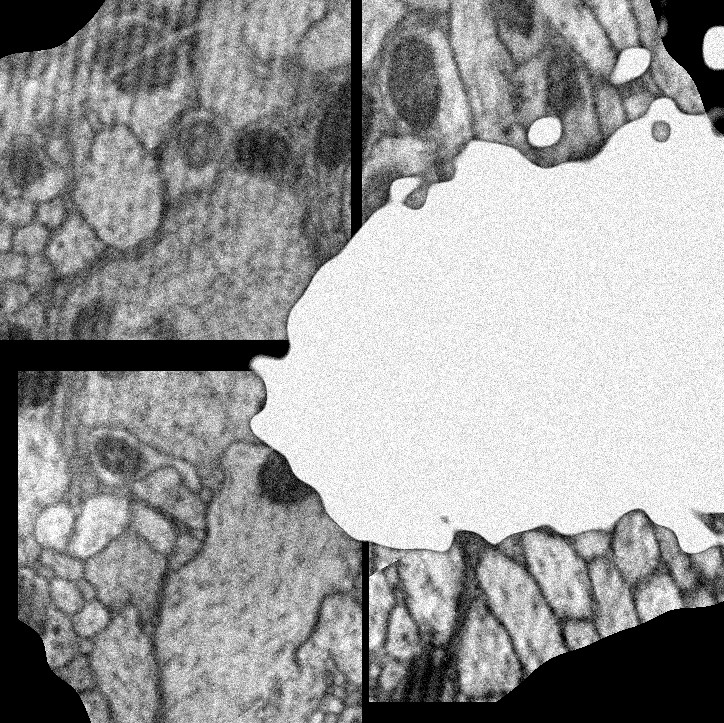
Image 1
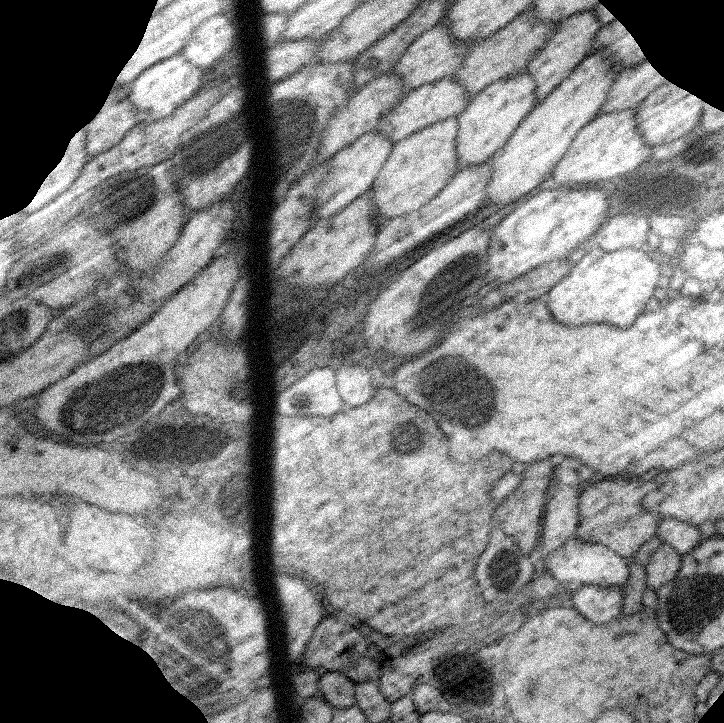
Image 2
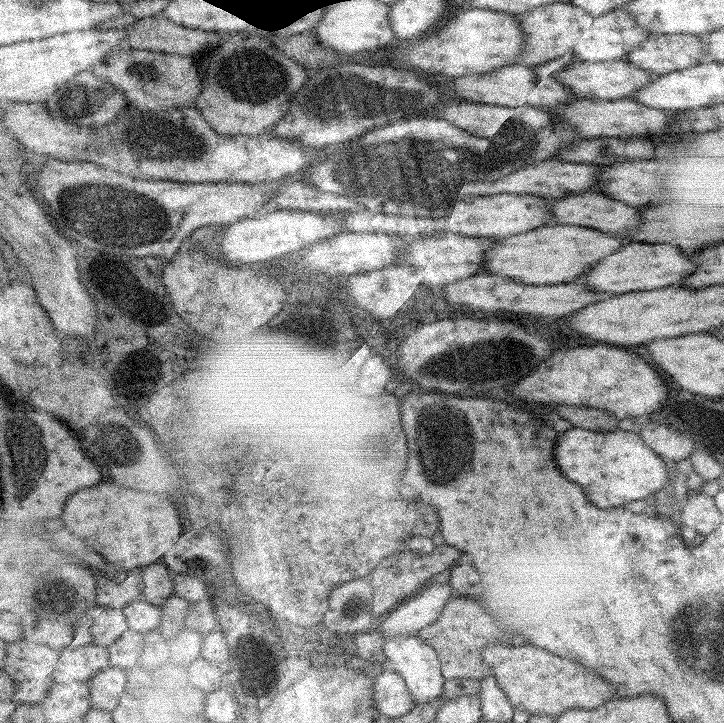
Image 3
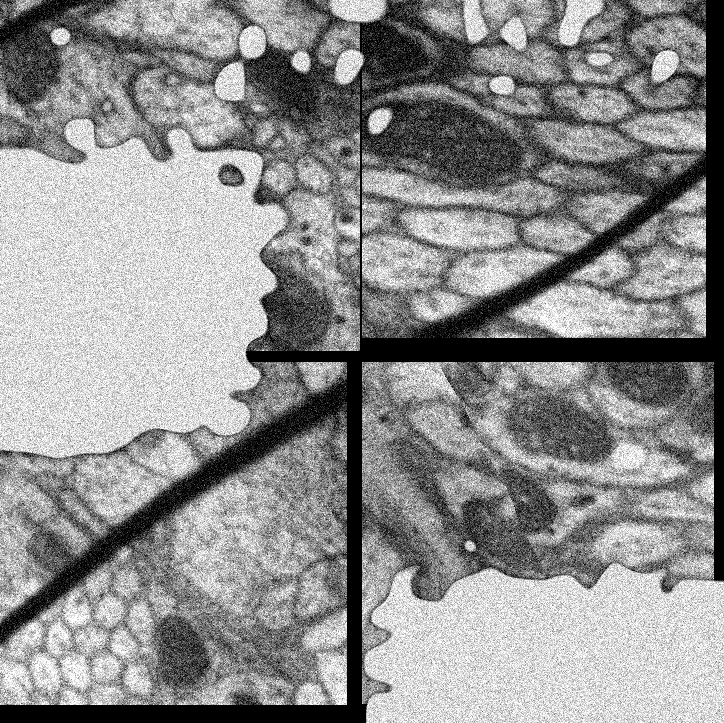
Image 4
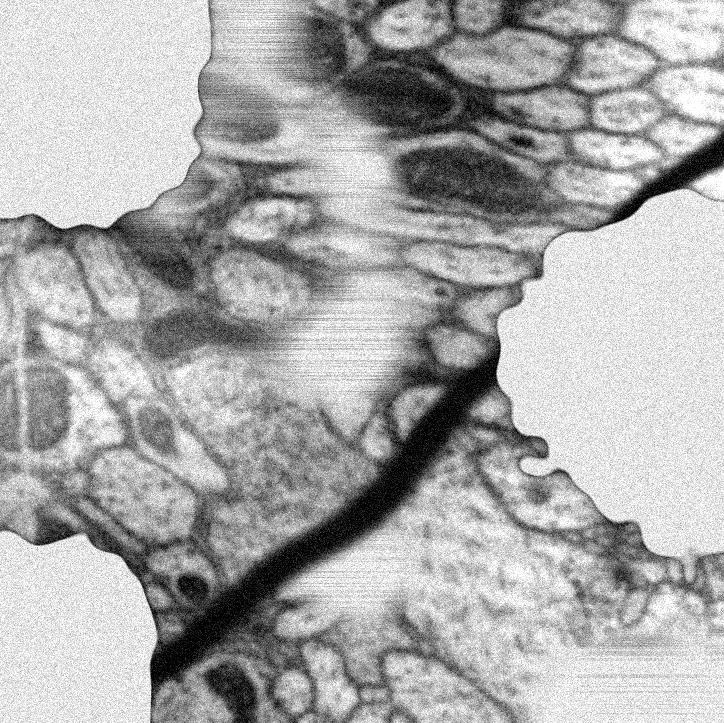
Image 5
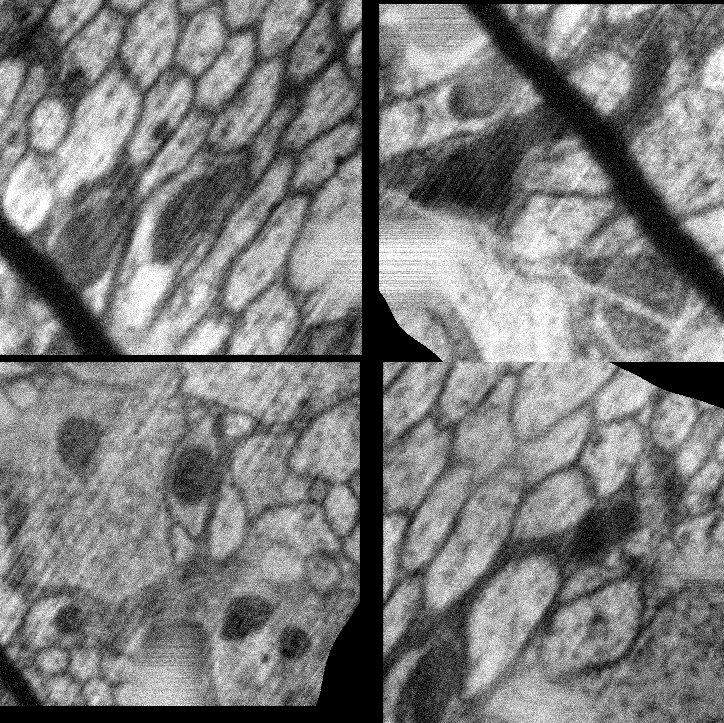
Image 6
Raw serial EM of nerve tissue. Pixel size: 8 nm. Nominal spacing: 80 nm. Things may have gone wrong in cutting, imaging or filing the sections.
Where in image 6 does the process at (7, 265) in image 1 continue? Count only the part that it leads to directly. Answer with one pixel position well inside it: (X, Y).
(65, 689)

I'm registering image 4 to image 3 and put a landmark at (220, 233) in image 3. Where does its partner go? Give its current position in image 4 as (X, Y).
(605, 534)

